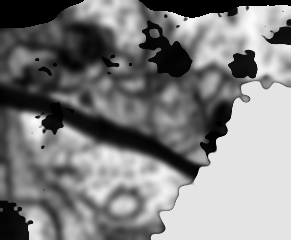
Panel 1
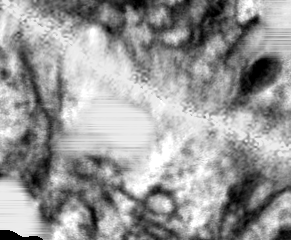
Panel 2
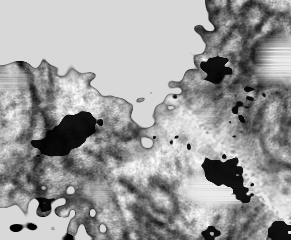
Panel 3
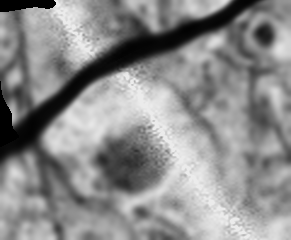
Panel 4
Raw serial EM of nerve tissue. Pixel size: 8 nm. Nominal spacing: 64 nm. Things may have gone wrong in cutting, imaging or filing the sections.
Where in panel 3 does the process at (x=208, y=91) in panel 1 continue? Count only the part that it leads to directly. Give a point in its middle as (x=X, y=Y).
(x=255, y=15)

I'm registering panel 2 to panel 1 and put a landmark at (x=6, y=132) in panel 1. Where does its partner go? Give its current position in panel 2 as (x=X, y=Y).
(x=50, y=123)

